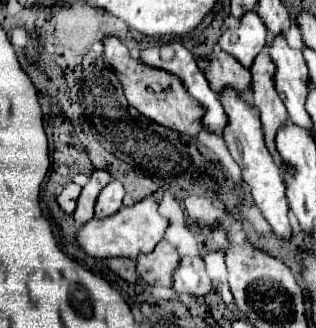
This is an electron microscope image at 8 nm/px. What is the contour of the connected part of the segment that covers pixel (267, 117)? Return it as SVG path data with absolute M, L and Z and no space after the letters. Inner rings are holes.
M262 50L254 58L254 64L250 66L250 74L252 74L252 82L250 82L252 104L256 104L256 108L260 110L264 136L266 136L266 146L278 162L274 136L278 132L278 126L286 124L288 114L286 114L286 106L282 106L282 98L278 98L278 92L274 90L274 84L272 84L274 62L266 54L266 50Z

